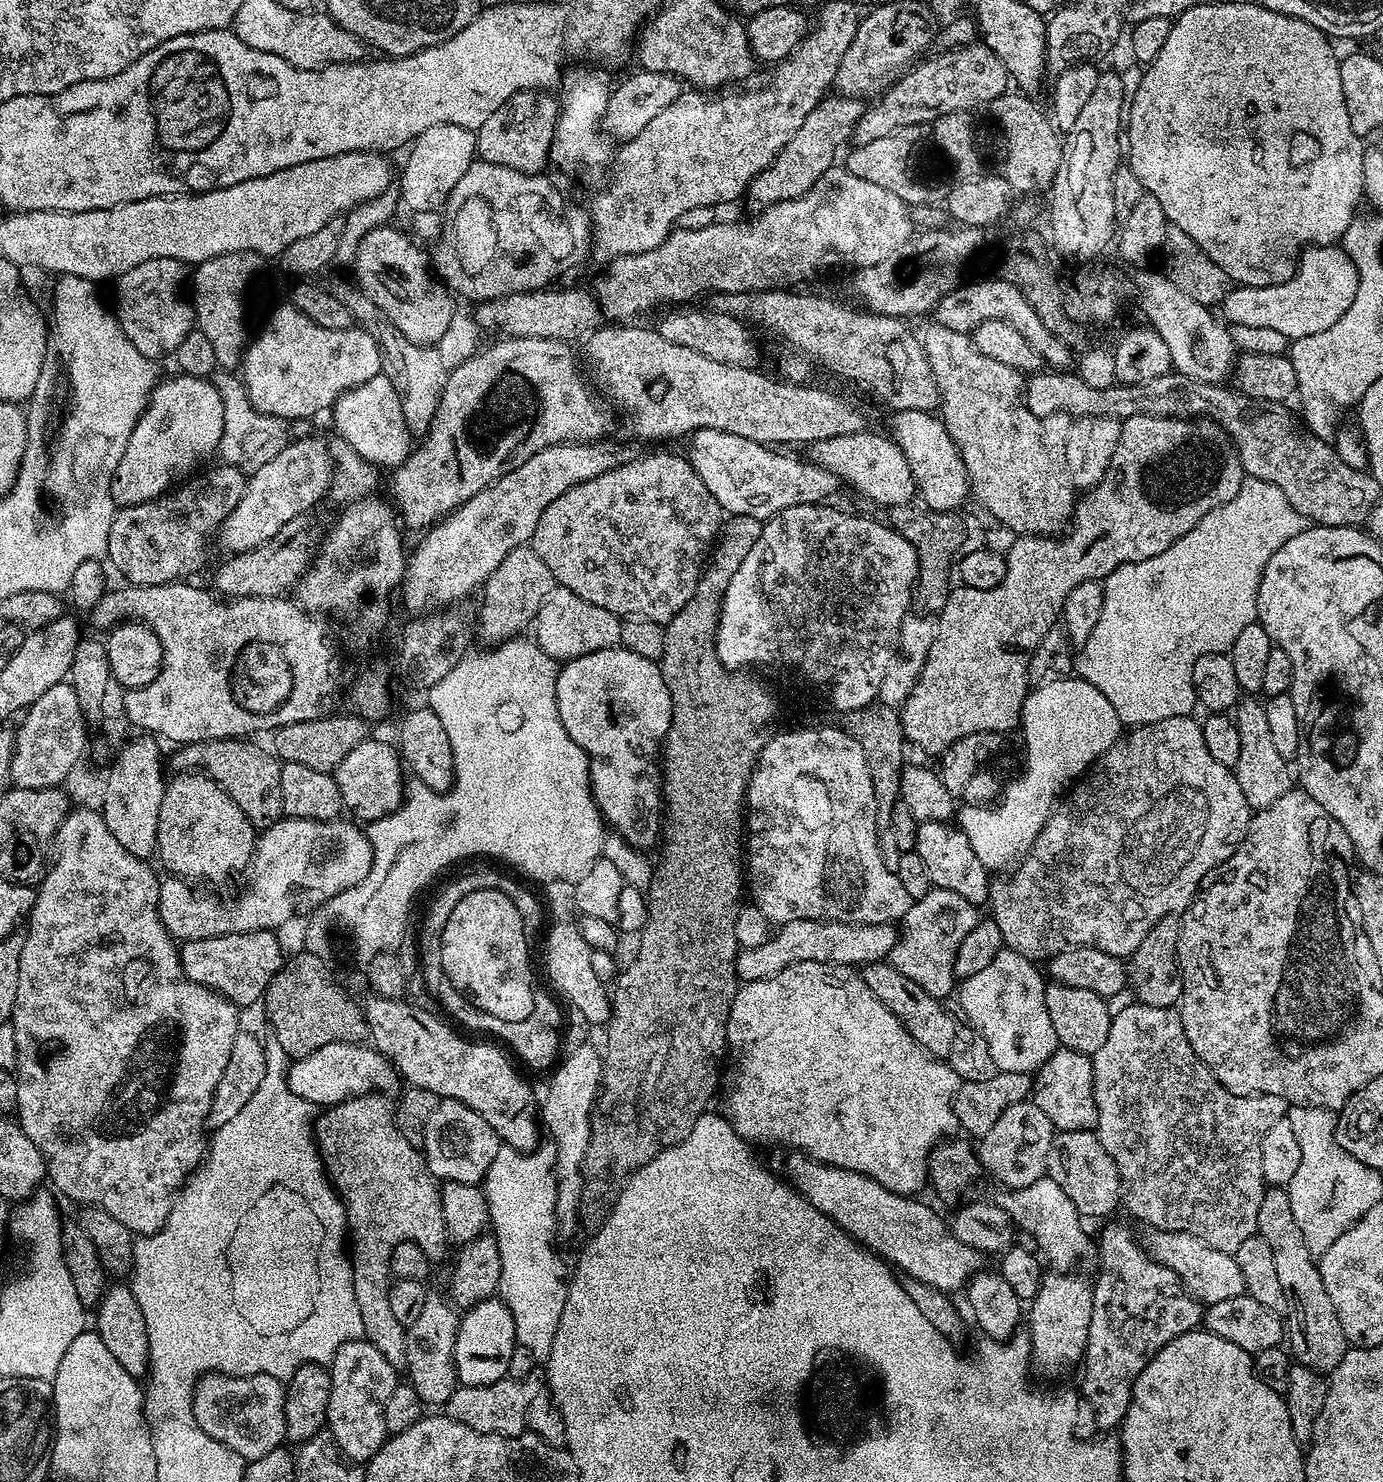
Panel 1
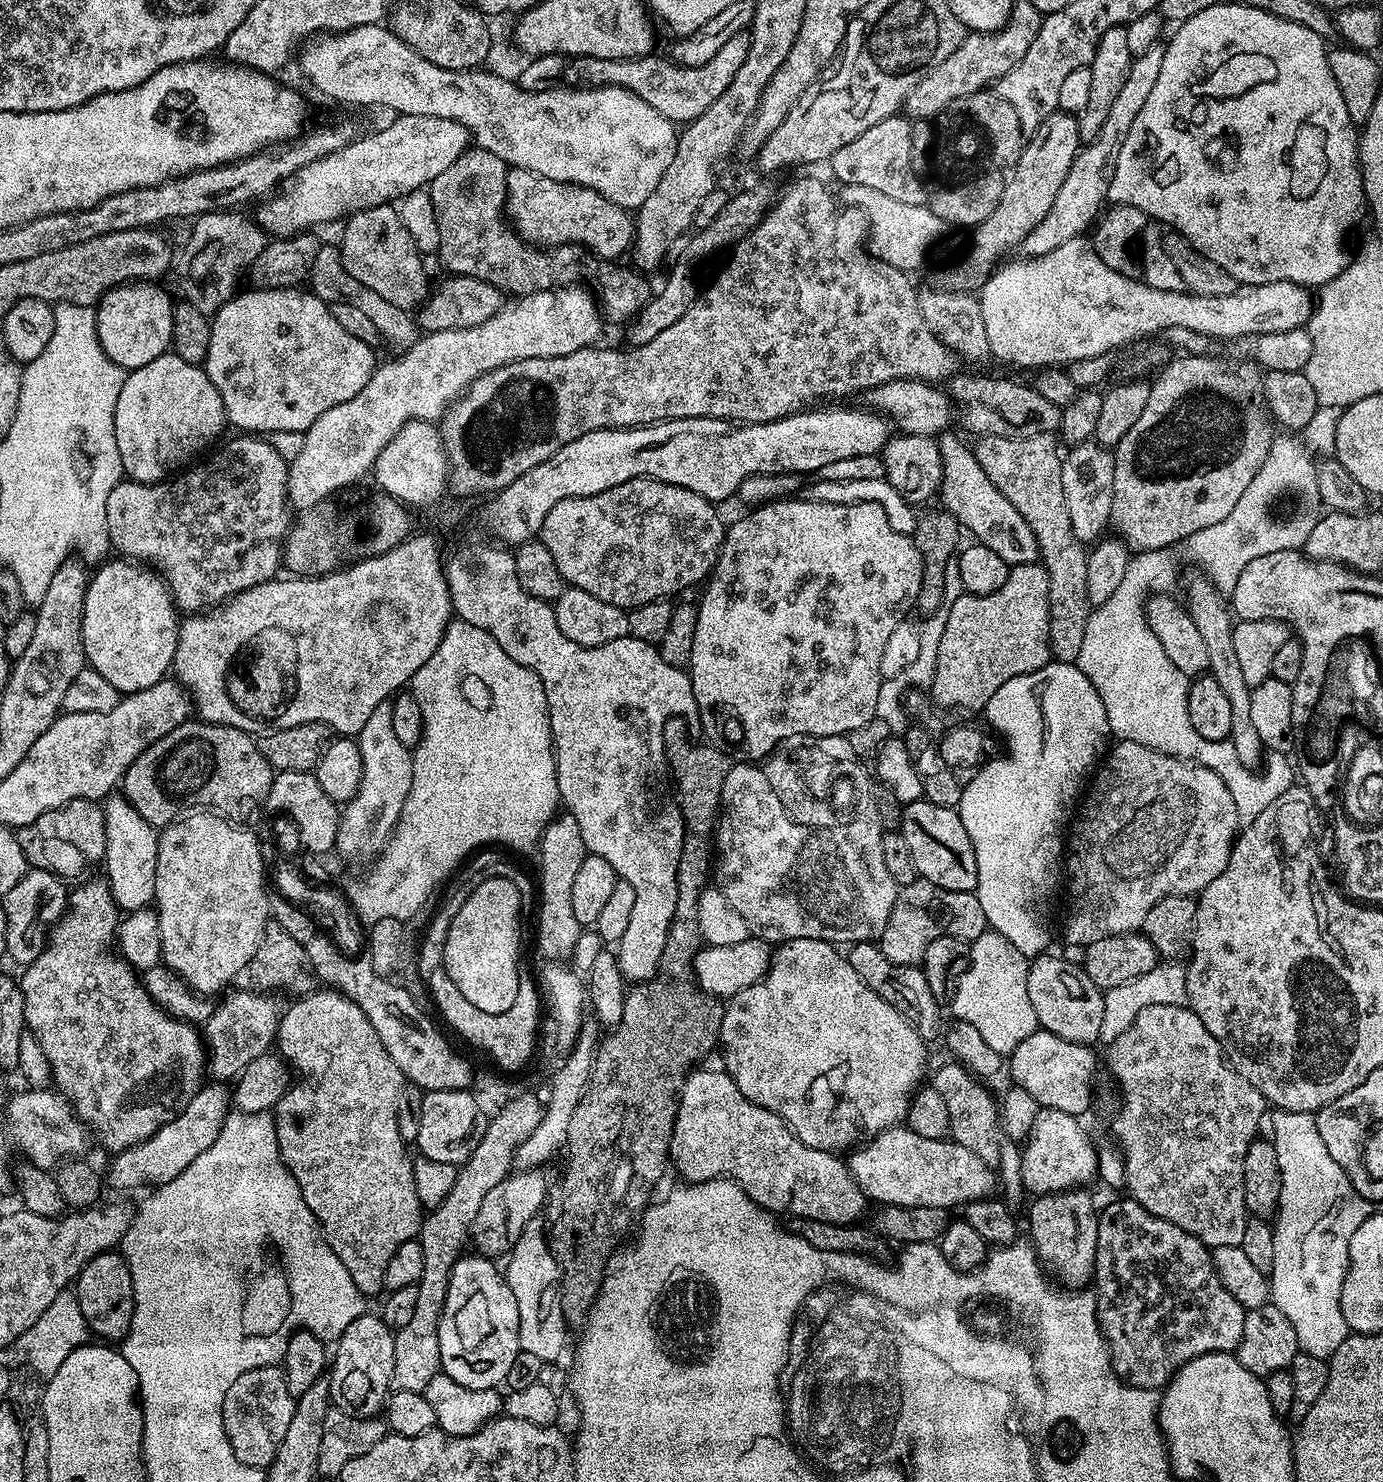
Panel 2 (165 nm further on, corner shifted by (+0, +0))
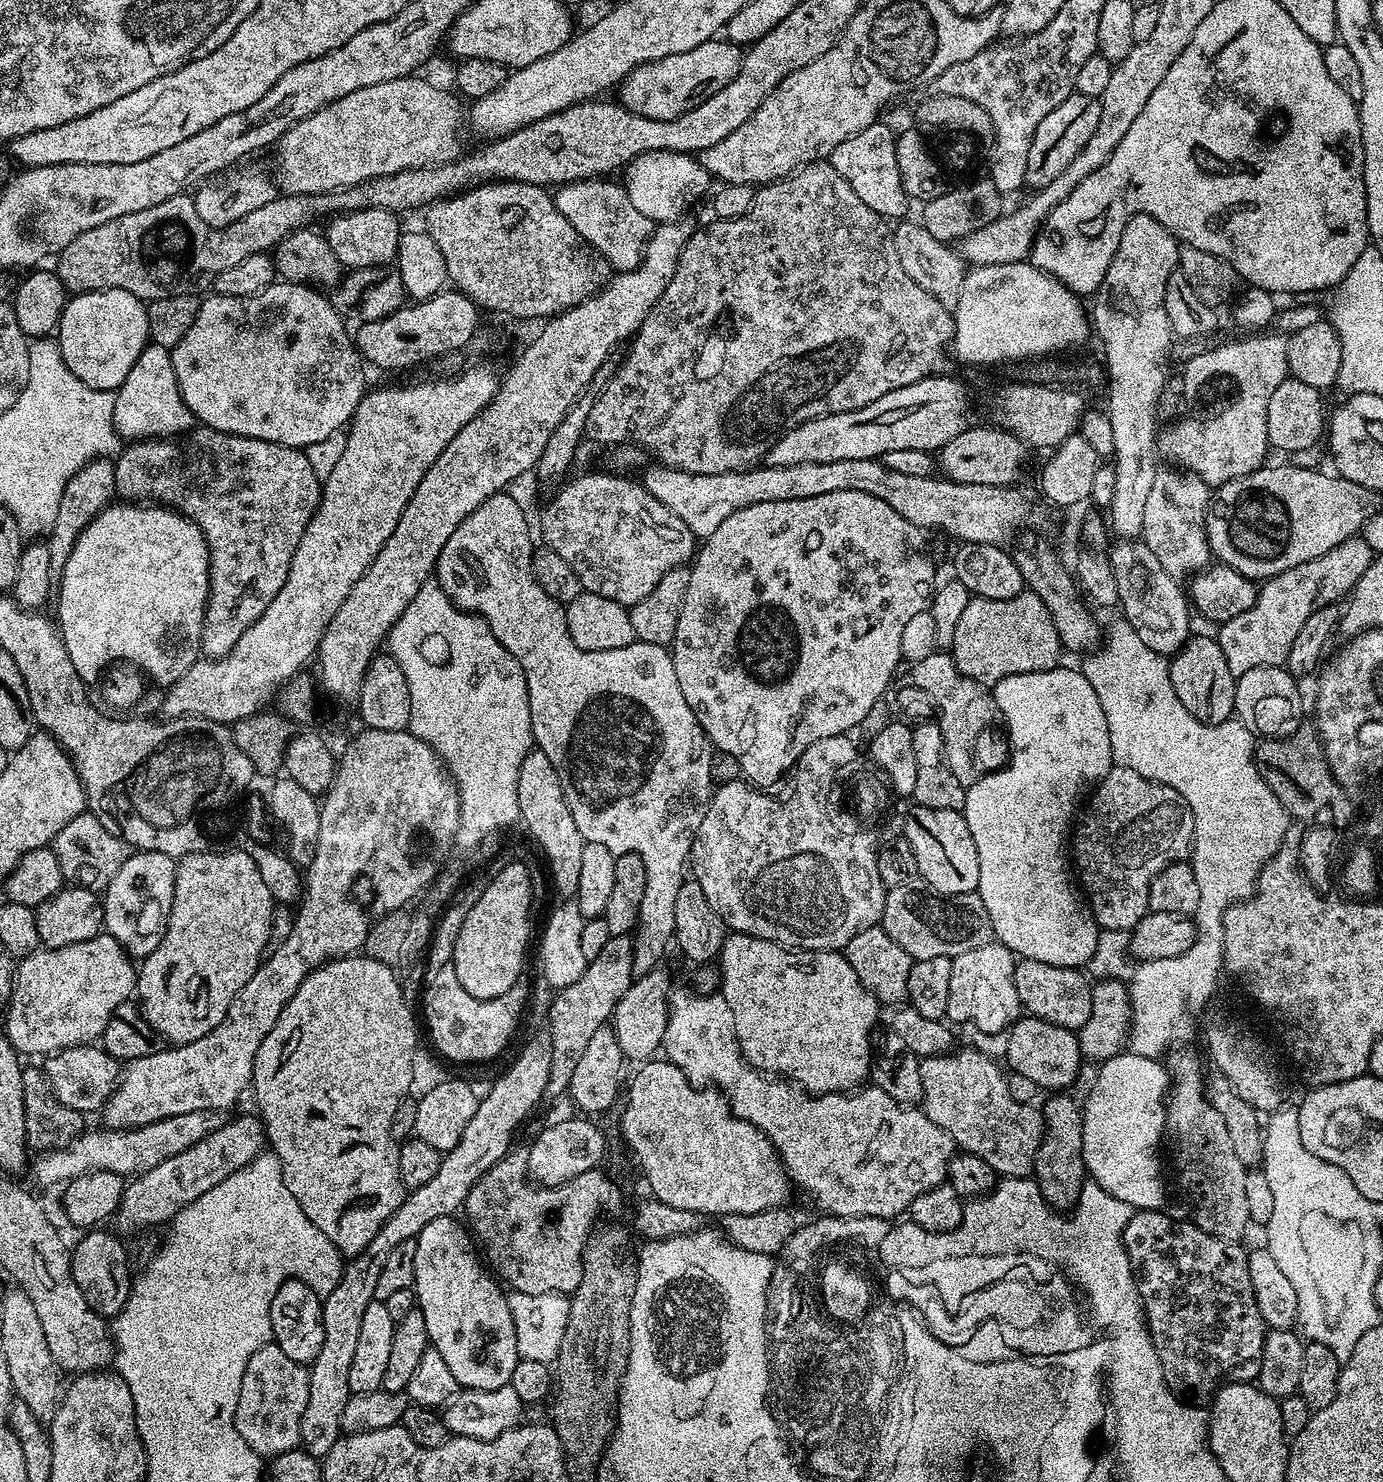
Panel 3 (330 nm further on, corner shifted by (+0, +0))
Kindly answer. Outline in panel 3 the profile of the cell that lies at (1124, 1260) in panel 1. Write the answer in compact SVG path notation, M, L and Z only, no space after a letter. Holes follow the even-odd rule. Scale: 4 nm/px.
M1136 1210L1129 1215L1126 1226L1122 1230L1122 1250L1128 1255L1128 1262L1133 1273L1138 1274L1138 1279L1136 1281L1136 1295L1140 1301L1144 1304L1144 1321L1148 1324L1148 1333L1154 1344L1154 1350L1158 1354L1158 1362L1160 1363L1160 1374L1161 1377L1168 1384L1169 1393L1175 1394L1180 1398L1192 1398L1188 1396L1205 1396L1205 1398L1211 1397L1215 1393L1216 1389L1220 1387L1221 1384L1225 1382L1252 1382L1255 1381L1256 1375L1260 1372L1260 1367L1262 1366L1262 1346L1264 1345L1264 1333L1266 1331L1266 1325L1262 1314L1258 1314L1258 1302L1254 1302L1254 1290L1250 1286L1250 1266L1248 1265L1248 1252L1246 1248L1243 1248L1243 1243L1237 1242L1235 1240L1223 1240L1218 1238L1214 1234L1206 1234L1201 1228L1197 1228L1195 1224L1191 1222L1185 1222L1183 1224L1180 1220L1171 1220L1170 1217L1164 1213L1164 1210Z

